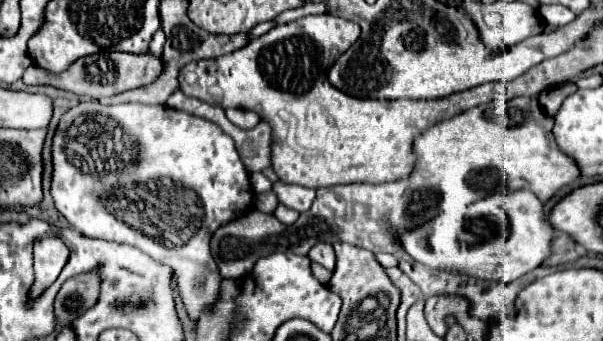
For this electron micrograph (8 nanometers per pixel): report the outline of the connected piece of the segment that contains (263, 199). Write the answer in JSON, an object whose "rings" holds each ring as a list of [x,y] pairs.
{"rings":[[[272,191],[256,195],[256,199],[254,199],[254,207],[258,211],[262,211],[262,213],[274,213],[276,205],[278,205],[278,199],[276,199],[276,195]]]}

